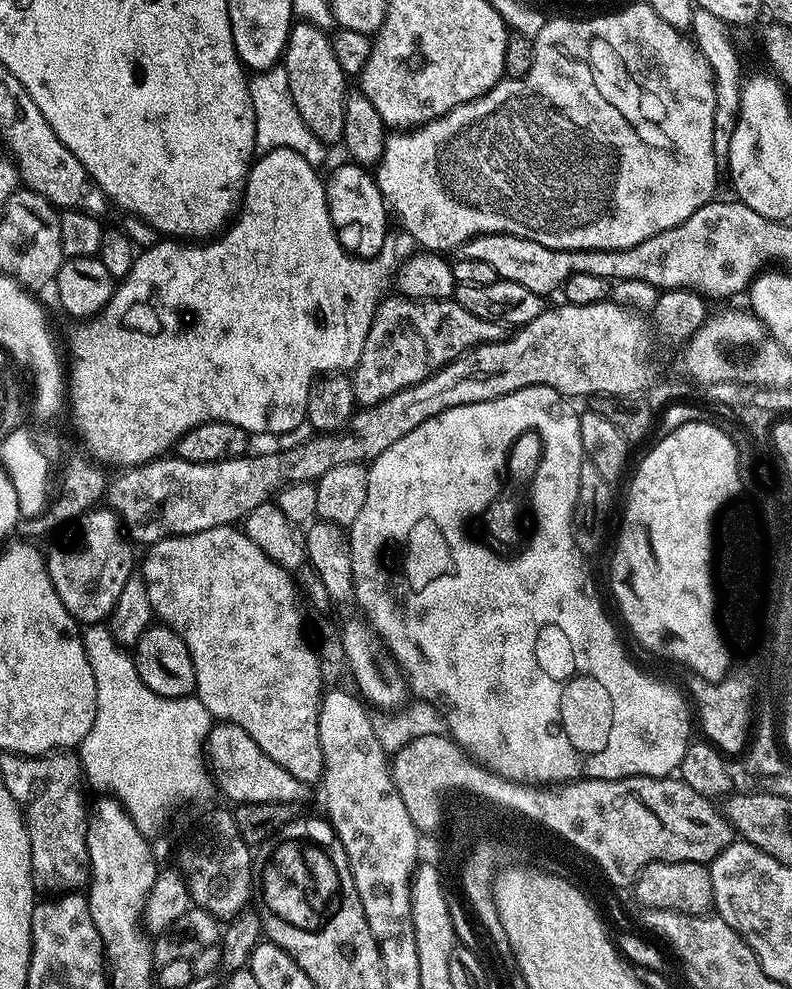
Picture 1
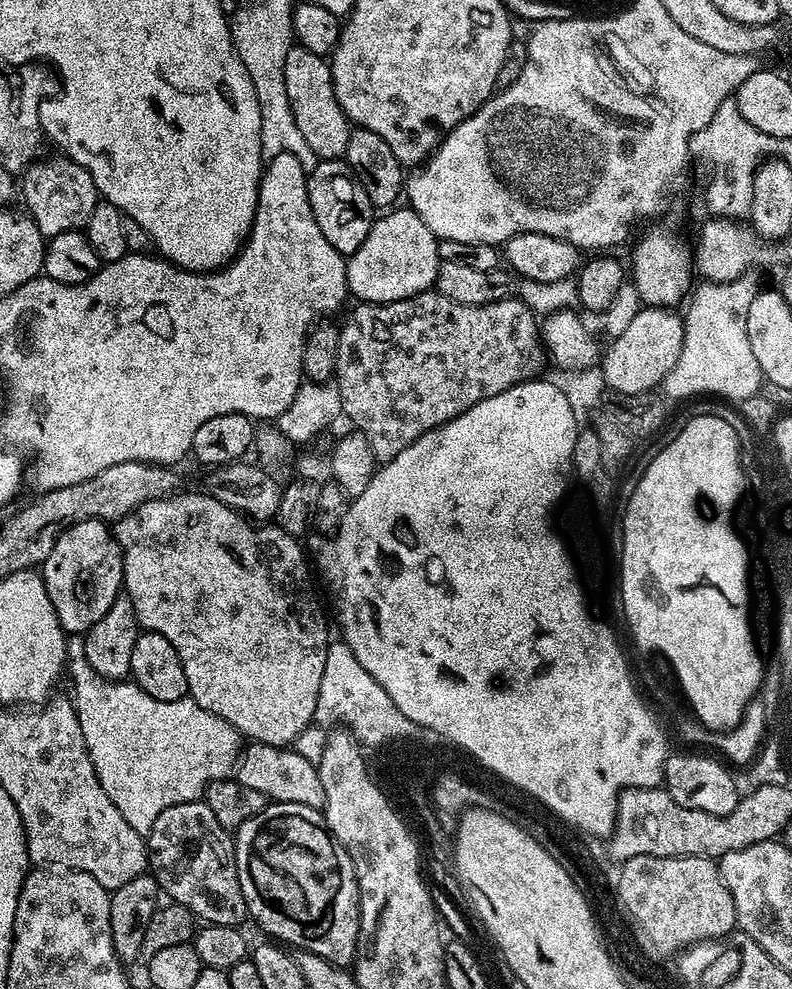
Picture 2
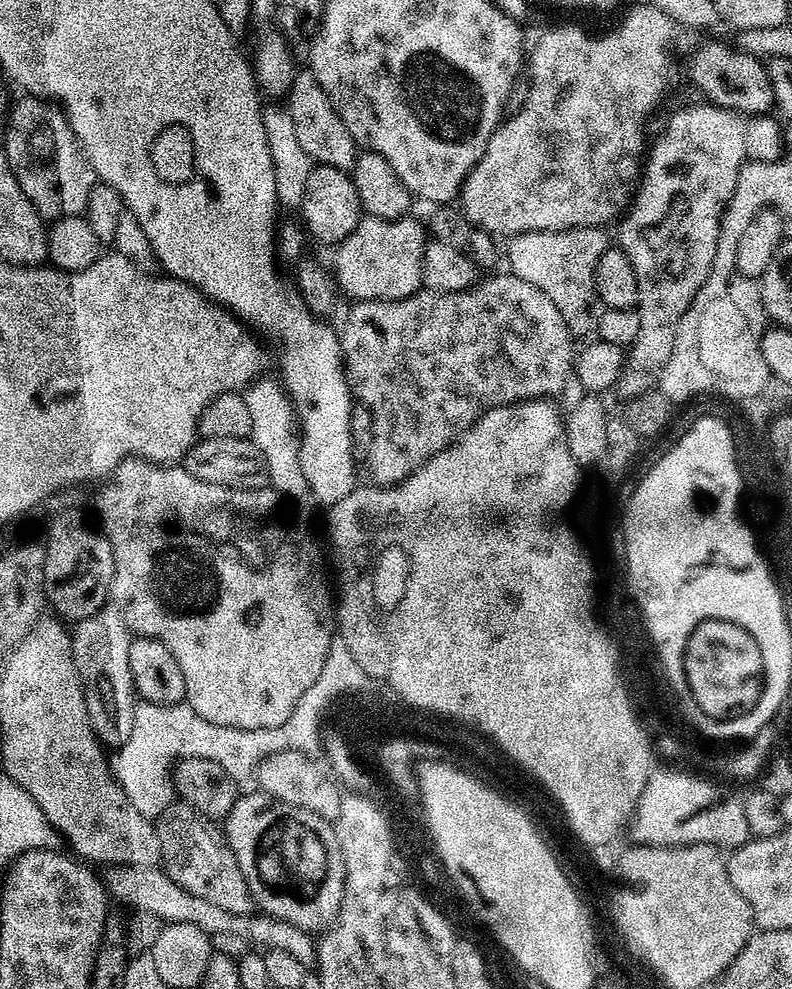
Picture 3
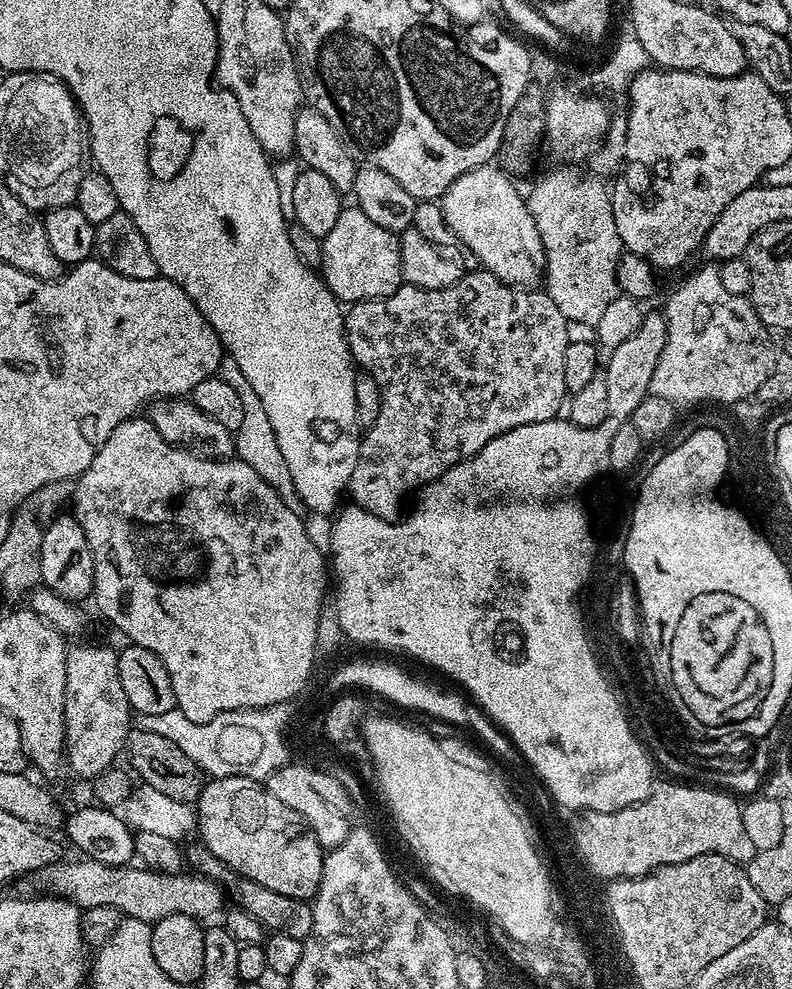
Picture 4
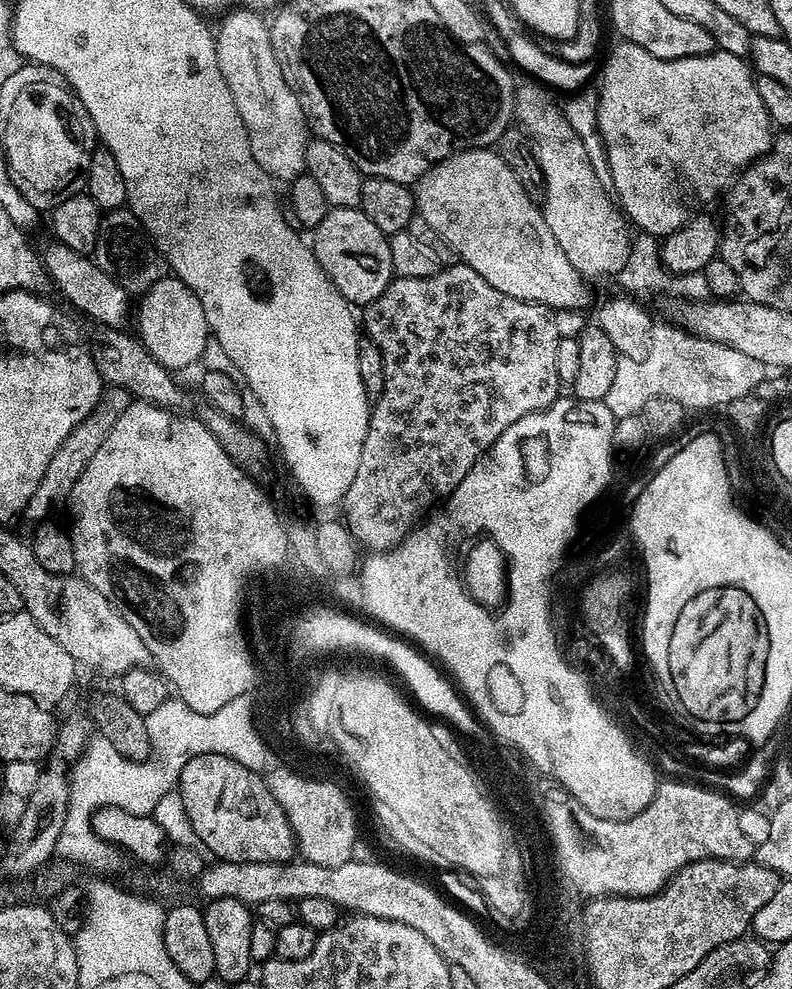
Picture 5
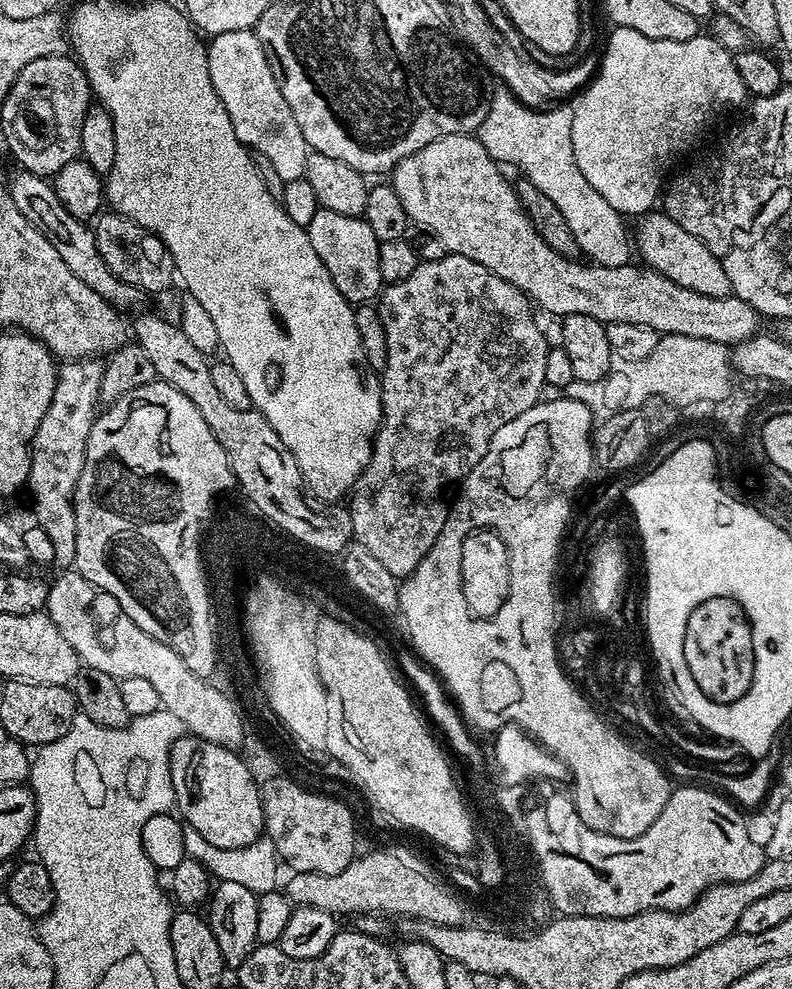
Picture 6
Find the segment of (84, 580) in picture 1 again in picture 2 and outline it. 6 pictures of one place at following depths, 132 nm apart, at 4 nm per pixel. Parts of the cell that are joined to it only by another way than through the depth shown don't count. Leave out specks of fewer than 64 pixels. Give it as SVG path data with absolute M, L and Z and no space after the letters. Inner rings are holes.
M83 520L64 529L58 542L54 542L54 550L50 550L50 558L43 562L42 575L46 594L50 594L50 604L54 606L65 633L86 634L96 625L98 618L102 618L102 614L114 606L124 587L124 555L113 529L103 520Z

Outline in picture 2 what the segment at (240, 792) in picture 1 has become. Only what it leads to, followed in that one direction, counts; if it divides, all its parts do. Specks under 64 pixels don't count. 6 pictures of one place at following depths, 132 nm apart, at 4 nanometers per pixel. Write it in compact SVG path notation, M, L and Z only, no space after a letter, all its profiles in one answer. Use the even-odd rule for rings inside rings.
M249 743L240 753L234 776L241 786L250 786L250 790L266 794L269 801L294 802L318 809L324 807L324 791L319 767L307 761L302 754L291 747L275 748L272 744Z

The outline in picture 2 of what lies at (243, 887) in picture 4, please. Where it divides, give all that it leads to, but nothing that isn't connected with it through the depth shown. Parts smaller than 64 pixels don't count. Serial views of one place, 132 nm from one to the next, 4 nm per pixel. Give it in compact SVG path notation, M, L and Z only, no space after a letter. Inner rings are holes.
M203 799L169 806L146 835L148 868L169 901L186 906L197 921L231 928L249 919L234 867L234 840Z

